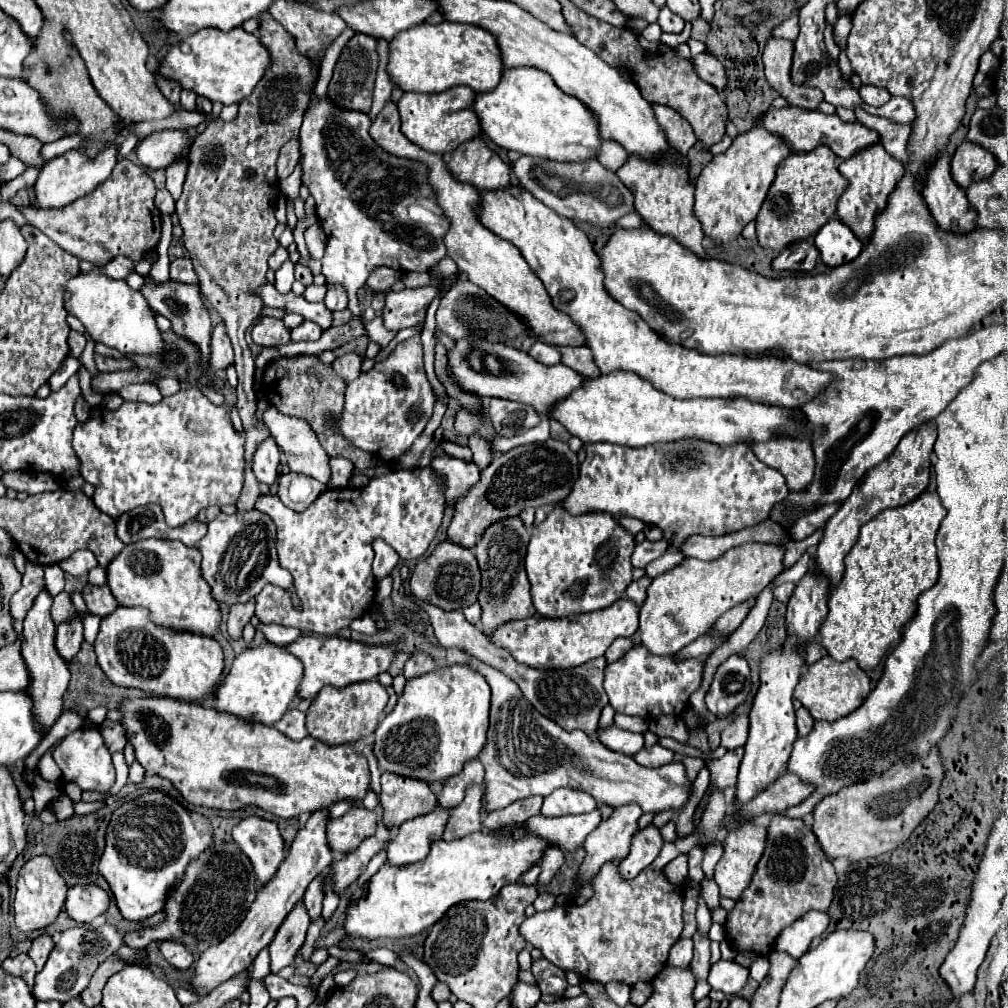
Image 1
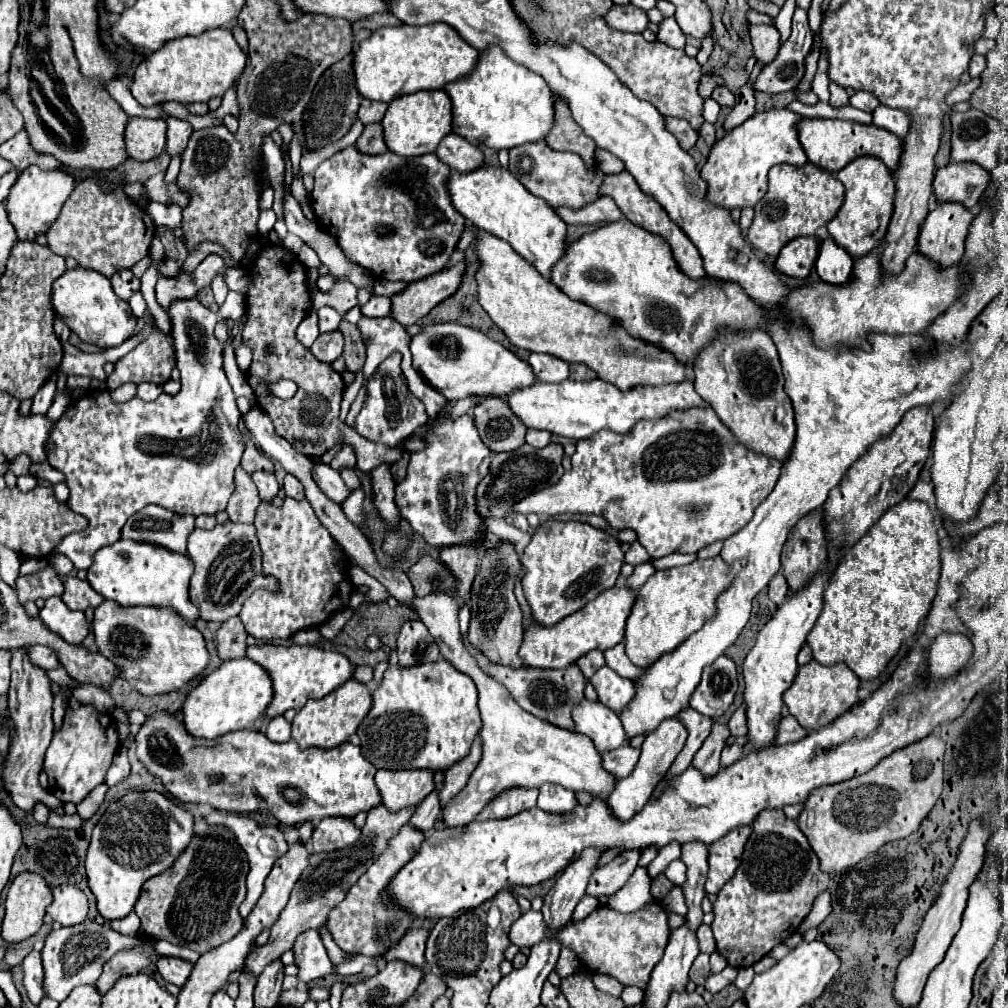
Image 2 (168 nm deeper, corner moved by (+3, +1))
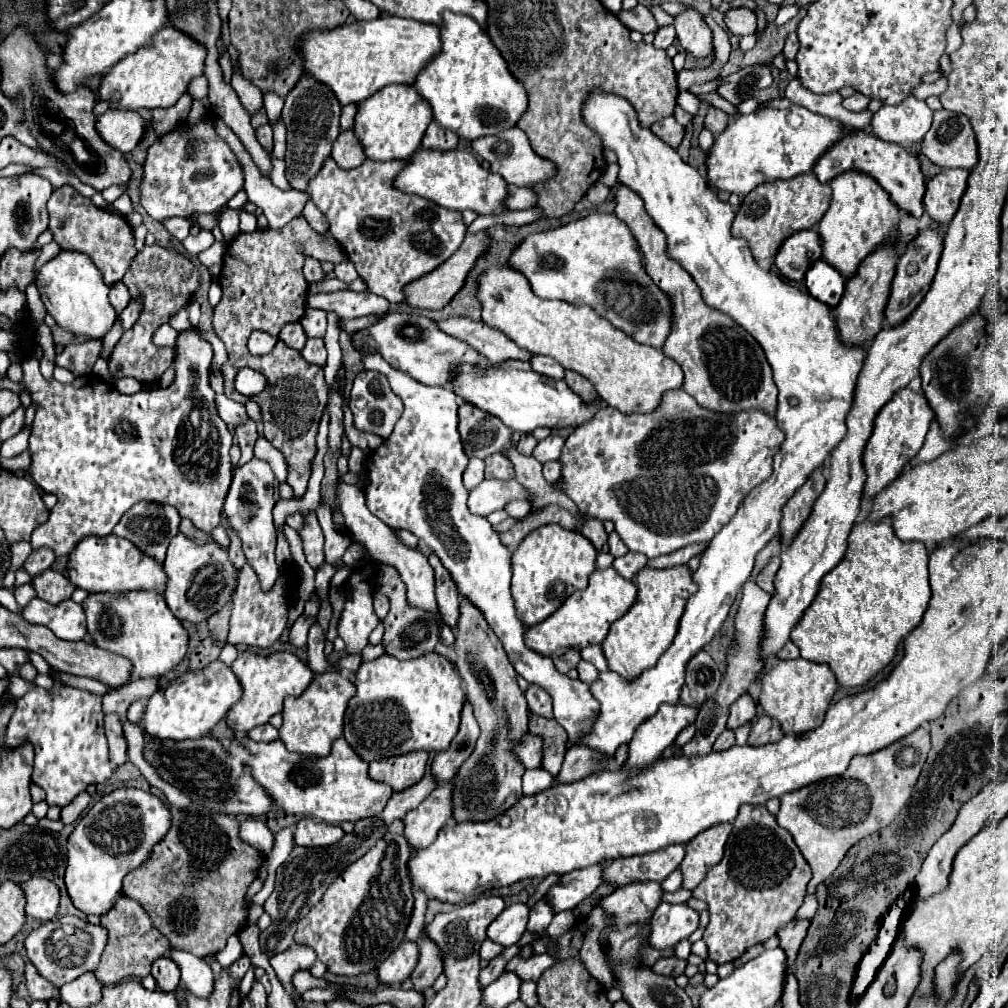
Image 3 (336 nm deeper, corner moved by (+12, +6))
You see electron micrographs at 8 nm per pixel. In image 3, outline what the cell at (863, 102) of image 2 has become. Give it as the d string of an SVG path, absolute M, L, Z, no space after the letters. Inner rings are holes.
M853 93L851 97L843 99L843 107L849 109L849 111L863 111L863 109L867 109L867 103L869 101L871 99L865 97L865 95L861 95L861 93Z

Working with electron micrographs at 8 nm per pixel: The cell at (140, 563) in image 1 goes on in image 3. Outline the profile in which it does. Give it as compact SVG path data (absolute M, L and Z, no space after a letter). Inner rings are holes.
M117 535L85 537L79 541L67 563L69 581L89 593L127 593L127 591L155 591L163 593L167 577L163 575L163 563L155 563L149 555L143 555L131 541Z

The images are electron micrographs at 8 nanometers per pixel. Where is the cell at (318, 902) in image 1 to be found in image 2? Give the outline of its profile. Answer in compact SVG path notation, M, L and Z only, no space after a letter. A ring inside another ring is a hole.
M308 930L294 944L294 964L298 966L298 982L308 984L332 972L332 962L326 954L318 930Z

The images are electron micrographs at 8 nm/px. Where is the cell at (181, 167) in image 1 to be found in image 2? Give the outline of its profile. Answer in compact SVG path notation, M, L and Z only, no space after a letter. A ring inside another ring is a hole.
M168 118L168 134L166 134L166 150L170 152L170 156L184 152L188 138L192 134L192 126L186 120L178 120L178 118Z

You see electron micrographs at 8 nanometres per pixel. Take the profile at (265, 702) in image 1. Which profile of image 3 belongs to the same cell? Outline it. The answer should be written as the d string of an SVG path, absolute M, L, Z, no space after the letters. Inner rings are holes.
M213 661L203 671L187 671L179 679L171 681L167 687L157 691L139 721L145 733L161 739L199 739L205 737L221 719L225 719L227 711L239 703L243 695L243 685L237 675L231 673L231 667L223 661Z

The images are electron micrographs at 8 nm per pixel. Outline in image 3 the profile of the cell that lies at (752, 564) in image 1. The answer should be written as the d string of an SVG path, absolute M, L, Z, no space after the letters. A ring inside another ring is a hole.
M687 565L669 569L645 567L633 577L637 585L637 599L631 609L617 621L611 623L609 633L603 641L603 653L609 669L617 671L627 679L635 679L645 667L653 667L657 659L669 649L679 627L679 619L685 611L687 599L697 591L693 571Z

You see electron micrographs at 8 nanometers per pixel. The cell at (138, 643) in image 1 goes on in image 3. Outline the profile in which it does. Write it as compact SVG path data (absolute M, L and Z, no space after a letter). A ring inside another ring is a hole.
M129 591L129 593L93 593L83 601L87 615L87 631L95 645L117 653L131 661L131 677L163 677L173 671L187 655L189 635L171 609L167 607L163 595L153 591Z

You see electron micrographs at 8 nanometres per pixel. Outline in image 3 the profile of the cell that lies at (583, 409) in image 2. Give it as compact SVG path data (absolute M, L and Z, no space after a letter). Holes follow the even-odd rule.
M483 363L481 367L471 367L463 365L457 369L457 379L453 381L455 385L455 395L463 397L465 401L477 405L479 409L499 417L507 427L519 433L531 433L537 427L579 427L581 423L587 423L589 419L599 413L605 403L603 399L595 399L591 403L583 403L571 387L561 379L547 379L545 375L539 375L535 371L517 371L517 369L503 369L495 367L491 363Z

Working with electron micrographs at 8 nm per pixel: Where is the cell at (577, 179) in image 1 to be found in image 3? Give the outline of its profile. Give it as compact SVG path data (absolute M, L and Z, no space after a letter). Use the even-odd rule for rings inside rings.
M513 127L509 131L503 131L499 135L491 135L491 137L483 137L483 139L475 139L473 149L491 163L491 171L499 173L507 183L517 185L517 187L531 187L537 183L545 183L551 181L557 175L557 167L555 163L551 163L549 159L543 159L539 155L535 155L535 151L529 145L529 139L525 135L525 131L521 131L519 127Z

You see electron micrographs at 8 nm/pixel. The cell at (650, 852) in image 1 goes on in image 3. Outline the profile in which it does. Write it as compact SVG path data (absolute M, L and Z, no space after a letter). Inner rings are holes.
M597 863L595 867L585 867L579 871L565 873L557 885L547 891L547 897L553 905L553 911L567 911L575 909L583 899L591 897L595 889L603 883L605 863Z

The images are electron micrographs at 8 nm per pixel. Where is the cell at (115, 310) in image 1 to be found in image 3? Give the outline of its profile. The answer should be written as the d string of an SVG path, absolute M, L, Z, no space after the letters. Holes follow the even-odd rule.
M61 251L57 257L45 263L39 269L35 285L41 293L41 301L45 303L49 315L57 321L59 327L73 335L103 339L117 319L117 311L107 299L109 287L103 283L99 269L95 269L93 261L79 251Z

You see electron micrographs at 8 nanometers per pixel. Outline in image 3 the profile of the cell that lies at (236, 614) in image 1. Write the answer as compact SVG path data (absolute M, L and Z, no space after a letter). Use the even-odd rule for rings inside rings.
M209 635L207 639L203 639L201 645L199 645L199 653L189 653L189 657L191 657L191 671L203 669L211 661L219 659L221 649L223 649L223 645L219 645L213 635Z

